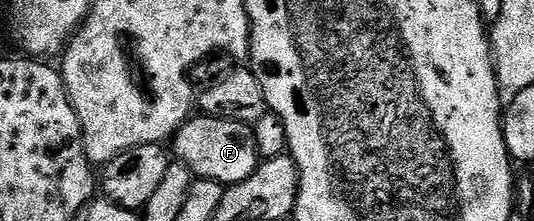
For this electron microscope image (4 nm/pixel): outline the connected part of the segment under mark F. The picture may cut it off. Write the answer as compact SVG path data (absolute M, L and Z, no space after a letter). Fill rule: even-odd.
M203 114L191 117L180 130L174 132L173 143L173 158L188 165L191 173L199 179L211 179L223 185L246 185L253 180L260 166L253 126L231 119L217 119Z

